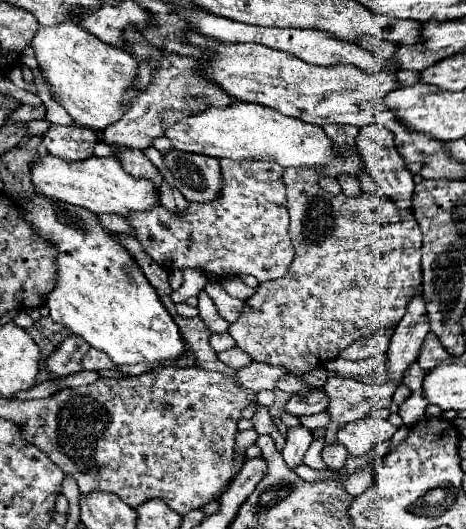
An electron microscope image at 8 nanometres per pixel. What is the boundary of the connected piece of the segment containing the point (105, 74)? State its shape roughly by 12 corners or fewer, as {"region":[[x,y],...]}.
{"region":[[78,24],[32,48],[64,110],[102,130],[126,114],[138,60]]}

